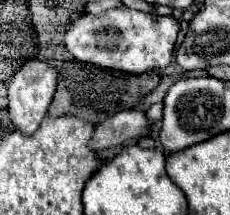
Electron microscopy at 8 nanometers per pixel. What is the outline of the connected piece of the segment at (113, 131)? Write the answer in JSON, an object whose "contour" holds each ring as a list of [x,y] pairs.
{"contour":[[[122,110],[96,126],[94,136],[90,140],[90,150],[100,152],[106,148],[114,148],[126,142],[128,138],[142,138],[148,132],[150,132],[150,122],[146,120],[144,112]]]}

